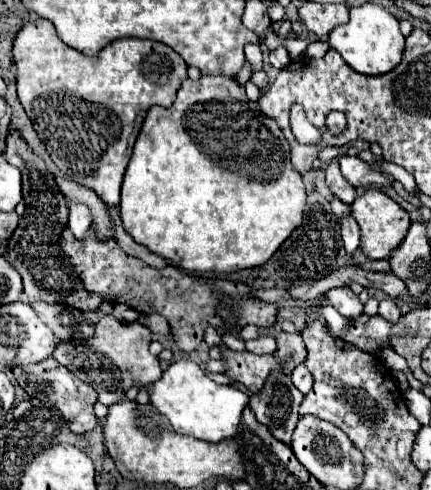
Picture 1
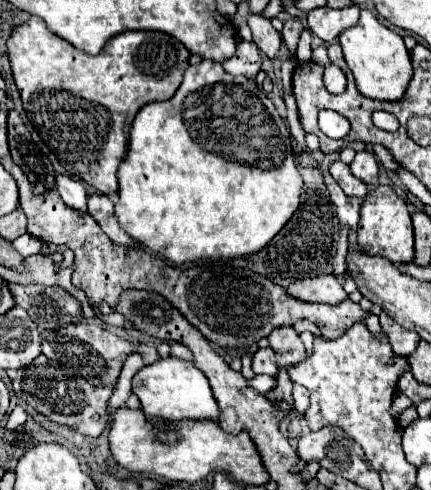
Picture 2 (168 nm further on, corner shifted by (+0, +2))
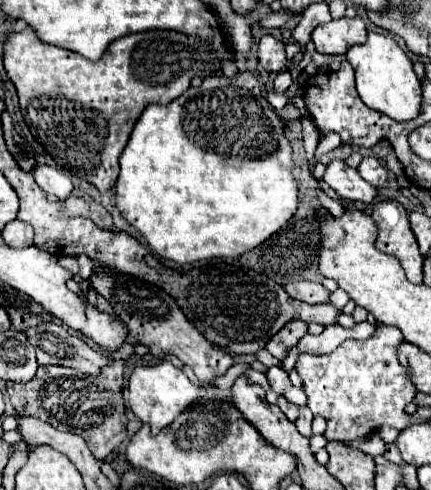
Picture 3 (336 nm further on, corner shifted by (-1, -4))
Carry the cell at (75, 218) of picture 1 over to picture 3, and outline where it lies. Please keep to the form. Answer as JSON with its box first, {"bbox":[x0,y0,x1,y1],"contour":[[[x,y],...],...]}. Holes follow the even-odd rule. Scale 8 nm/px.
{"bbox":[33,164,73,200],"contour":[[[37,164],[37,166],[33,168],[33,178],[35,178],[37,186],[39,186],[43,192],[53,194],[53,196],[57,196],[59,200],[65,200],[65,198],[71,194],[71,190],[73,190],[71,180],[69,180],[65,174],[61,174],[59,170],[51,168],[51,166],[41,166],[41,164]]]}

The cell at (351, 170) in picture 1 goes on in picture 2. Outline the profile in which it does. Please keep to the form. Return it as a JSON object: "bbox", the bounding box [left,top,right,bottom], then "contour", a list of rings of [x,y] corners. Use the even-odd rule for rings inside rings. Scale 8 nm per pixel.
{"bbox":[350,150,378,186],"contour":[[[362,150],[362,152],[356,152],[356,158],[352,160],[350,164],[350,170],[356,178],[364,180],[368,186],[376,184],[378,182],[378,160],[372,152],[368,150]]]}

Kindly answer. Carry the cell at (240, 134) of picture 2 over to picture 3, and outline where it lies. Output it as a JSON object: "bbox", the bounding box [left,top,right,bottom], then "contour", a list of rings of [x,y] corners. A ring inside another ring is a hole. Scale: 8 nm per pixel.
{"bbox":[115,72,297,264],"contour":[[[237,72],[233,78],[209,76],[203,80],[203,84],[199,88],[185,90],[185,94],[181,94],[171,104],[165,104],[165,106],[149,104],[147,110],[143,110],[141,118],[135,122],[135,128],[129,136],[125,150],[121,154],[121,172],[119,172],[119,178],[115,182],[117,208],[123,214],[123,218],[143,234],[143,238],[147,240],[151,250],[161,258],[173,260],[177,264],[189,264],[189,262],[215,258],[215,256],[237,258],[241,254],[253,250],[261,242],[265,242],[271,234],[275,234],[295,214],[295,210],[297,210],[297,184],[295,184],[293,172],[291,172],[293,170],[291,156],[293,156],[293,152],[291,152],[291,146],[289,146],[285,132],[283,132],[283,120],[269,108],[269,102],[261,94],[261,84],[251,72]]]}

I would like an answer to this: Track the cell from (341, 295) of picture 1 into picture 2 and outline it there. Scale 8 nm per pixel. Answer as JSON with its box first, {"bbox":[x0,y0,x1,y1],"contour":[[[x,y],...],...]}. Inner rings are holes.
{"bbox":[286,274,348,306],"contour":[[[332,274],[296,280],[286,288],[286,292],[288,292],[288,296],[302,300],[302,302],[326,302],[326,304],[334,304],[334,306],[348,298],[340,280]]]}

